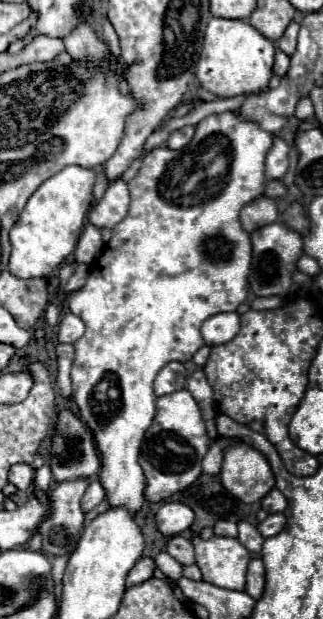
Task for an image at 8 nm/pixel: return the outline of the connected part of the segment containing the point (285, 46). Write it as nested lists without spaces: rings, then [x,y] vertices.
[[[290,21],[290,25],[288,25],[288,29],[284,31],[282,39],[278,39],[278,41],[276,41],[276,45],[278,45],[286,55],[292,55],[292,53],[294,53],[294,49],[296,49],[298,29],[300,29],[300,25],[298,25],[296,21]]]

